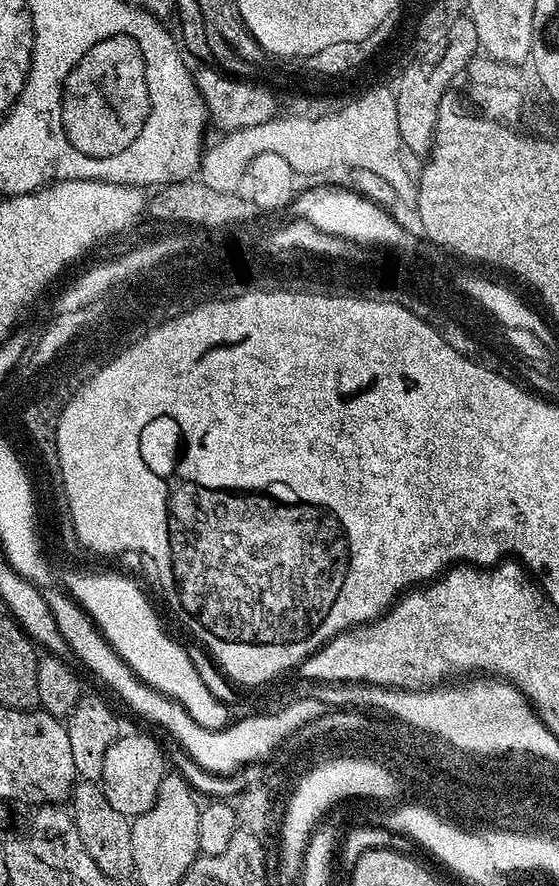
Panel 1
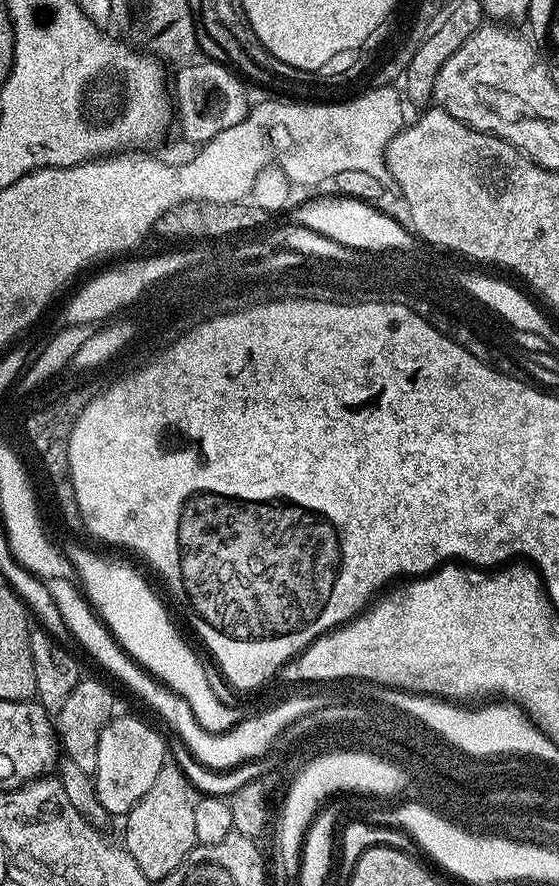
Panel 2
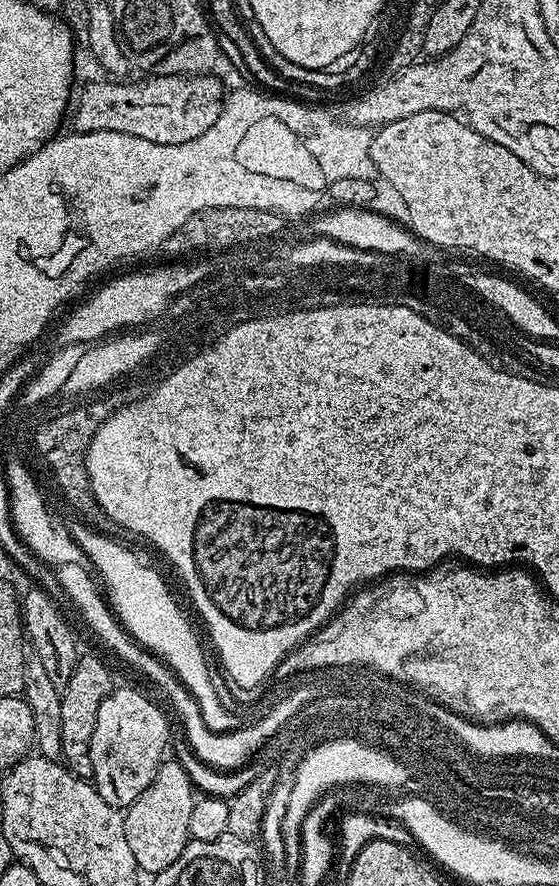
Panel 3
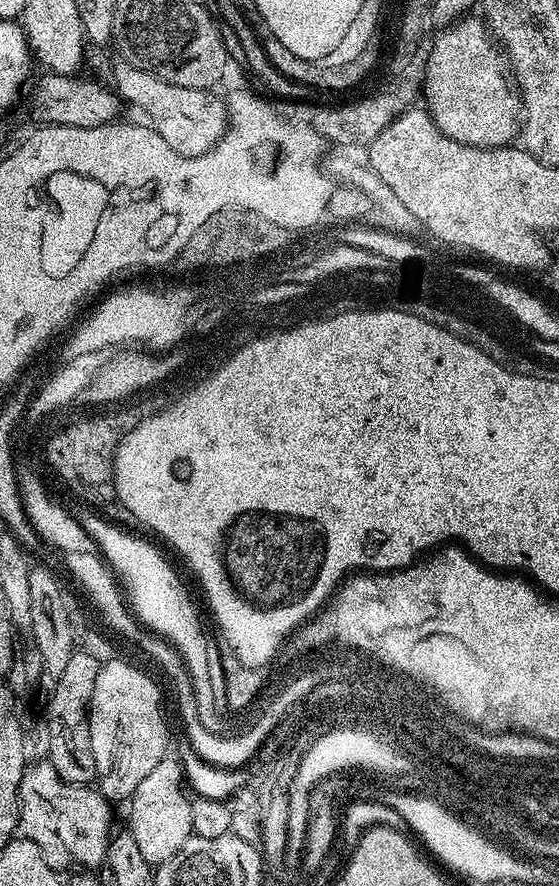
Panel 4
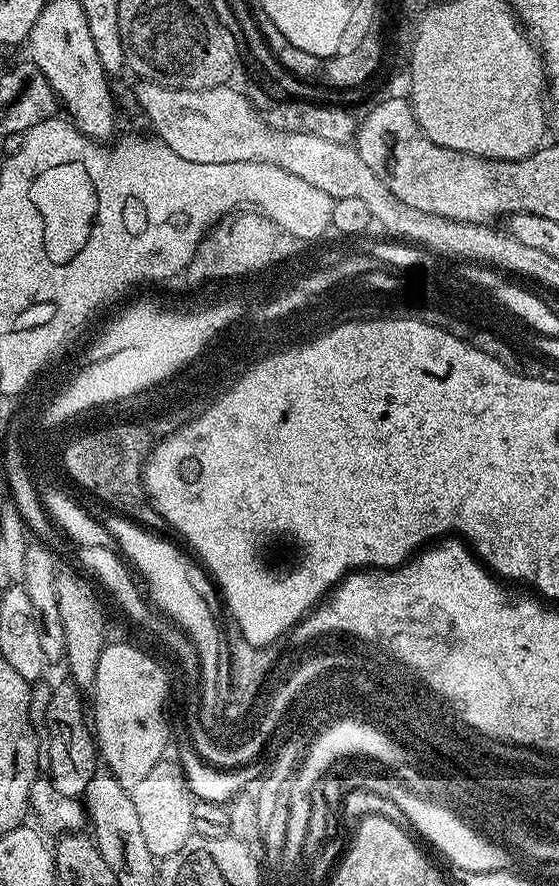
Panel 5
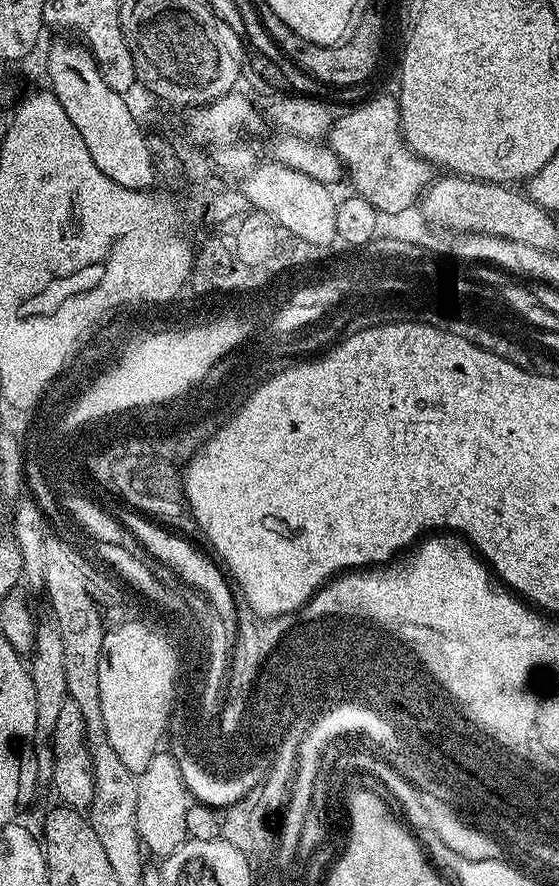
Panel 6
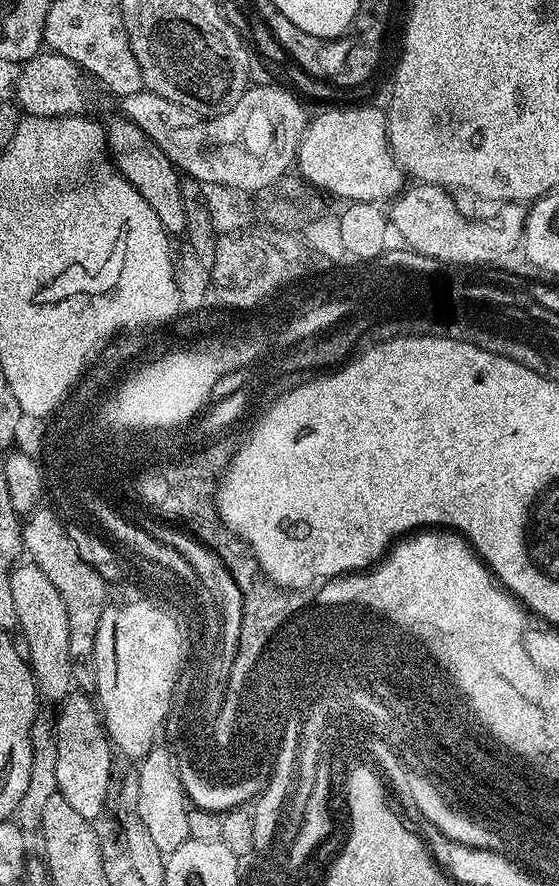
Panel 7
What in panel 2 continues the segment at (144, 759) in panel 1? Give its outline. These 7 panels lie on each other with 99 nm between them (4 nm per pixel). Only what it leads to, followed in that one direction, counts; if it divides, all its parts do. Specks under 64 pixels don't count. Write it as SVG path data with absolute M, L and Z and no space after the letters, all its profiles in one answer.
M117 715L102 730L102 738L98 738L98 766L94 773L95 790L98 802L105 807L109 817L123 818L130 809L154 786L158 778L158 770L166 762L166 740L163 735L156 733L144 720L136 716Z

